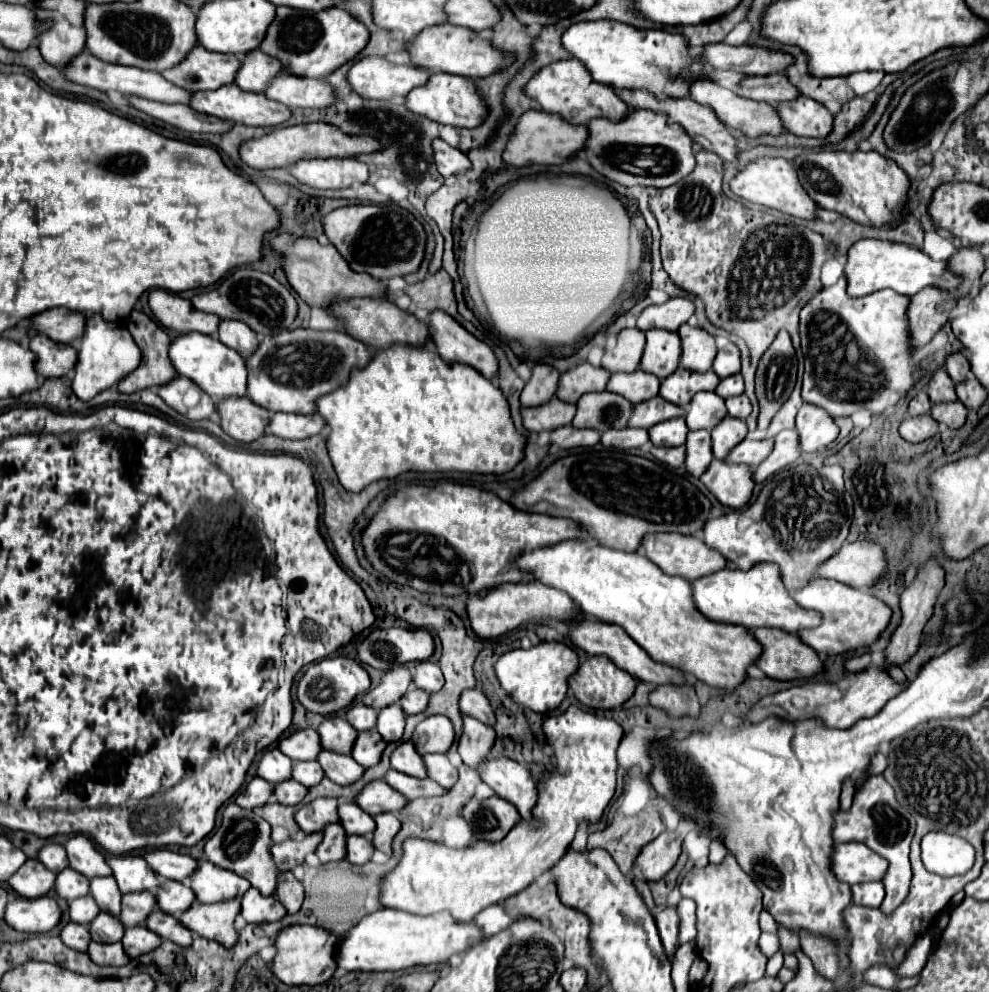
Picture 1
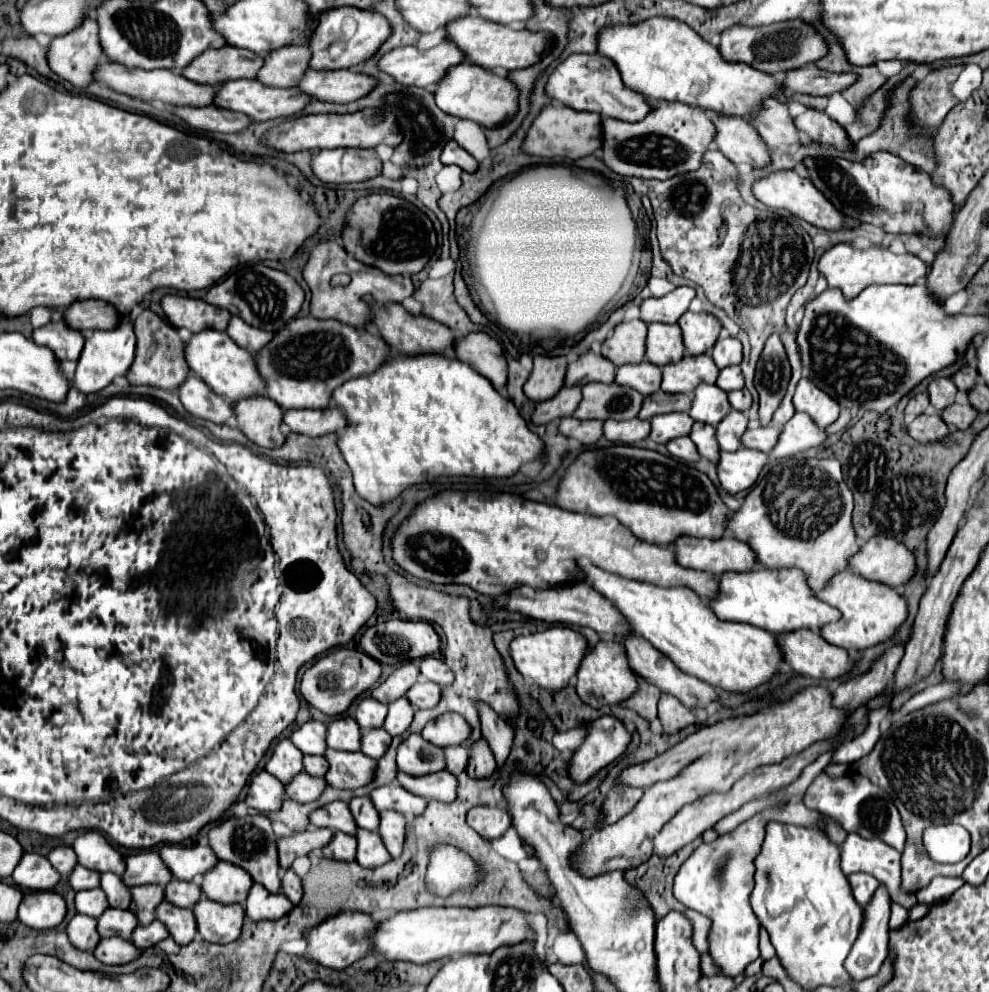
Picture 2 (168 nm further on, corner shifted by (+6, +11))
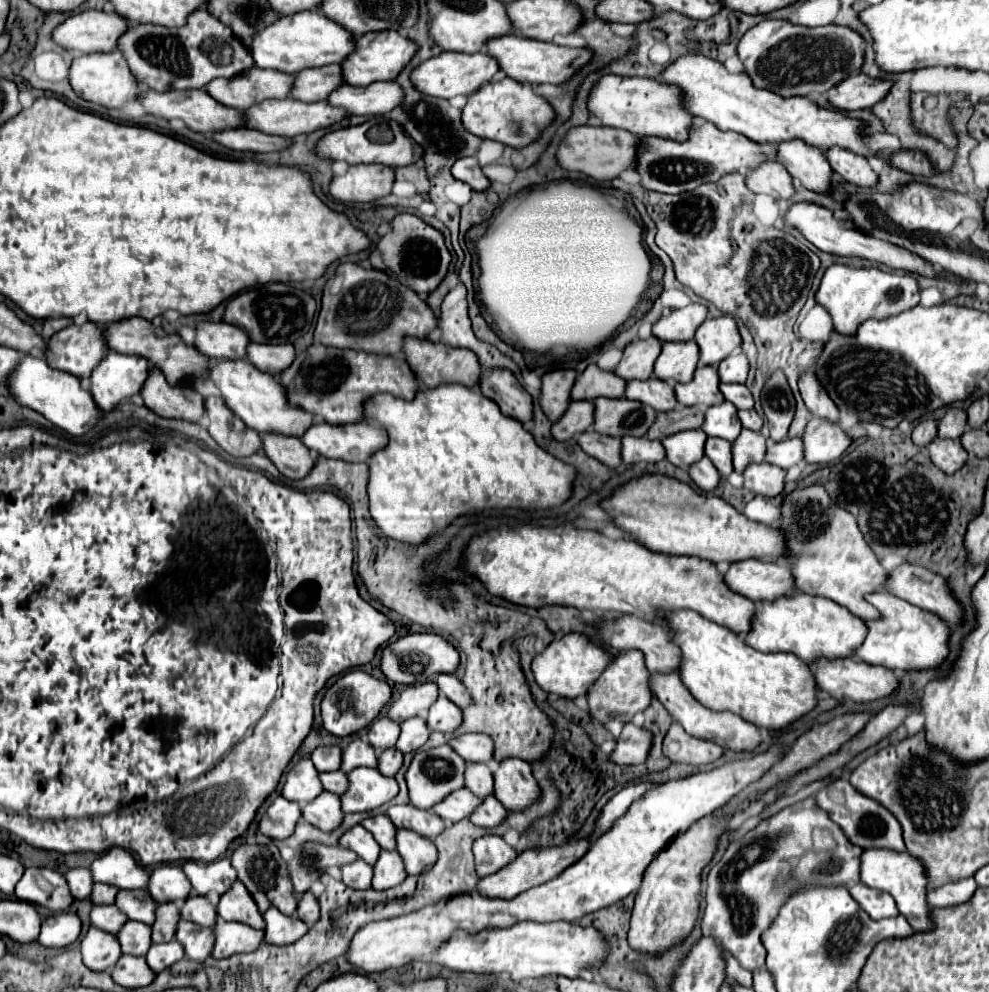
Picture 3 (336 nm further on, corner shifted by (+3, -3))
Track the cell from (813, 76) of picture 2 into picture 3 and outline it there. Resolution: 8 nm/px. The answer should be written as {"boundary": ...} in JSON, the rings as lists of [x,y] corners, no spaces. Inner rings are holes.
{"boundary":[[[862,73],[858,75],[848,75],[842,79],[836,87],[834,93],[828,95],[828,103],[834,109],[840,111],[852,111],[852,109],[868,109],[880,99],[890,89],[890,81],[880,81],[880,79],[870,79]]]}

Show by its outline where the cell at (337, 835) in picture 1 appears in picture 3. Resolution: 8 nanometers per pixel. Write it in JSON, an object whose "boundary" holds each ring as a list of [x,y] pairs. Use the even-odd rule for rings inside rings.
{"boundary":[[[356,859],[354,863],[346,863],[340,867],[344,885],[352,889],[368,889],[372,881],[372,867],[368,863],[362,863],[362,859]]]}

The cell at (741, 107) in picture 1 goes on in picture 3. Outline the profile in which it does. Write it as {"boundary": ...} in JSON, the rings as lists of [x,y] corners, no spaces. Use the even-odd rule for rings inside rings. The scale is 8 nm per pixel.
{"boundary":[[[802,139],[780,141],[776,143],[776,161],[782,163],[786,171],[806,189],[816,193],[828,191],[832,167],[828,165],[822,149],[810,147]]]}

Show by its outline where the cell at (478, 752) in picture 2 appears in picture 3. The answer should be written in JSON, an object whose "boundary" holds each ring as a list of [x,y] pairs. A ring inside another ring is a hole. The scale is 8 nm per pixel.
{"boundary":[[[488,795],[476,807],[474,815],[470,815],[470,821],[480,827],[496,827],[506,819],[506,815],[508,815],[508,811],[502,807],[502,803],[498,803],[498,799],[494,795]]]}

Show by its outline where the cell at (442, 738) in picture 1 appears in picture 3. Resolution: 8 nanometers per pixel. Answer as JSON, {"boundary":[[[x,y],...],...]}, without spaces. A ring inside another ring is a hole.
{"boundary":[[[466,733],[466,735],[458,735],[454,739],[448,741],[450,747],[454,747],[454,751],[458,751],[458,755],[462,755],[462,759],[466,759],[468,763],[486,763],[492,759],[492,739],[486,735],[478,735],[478,733]]]}

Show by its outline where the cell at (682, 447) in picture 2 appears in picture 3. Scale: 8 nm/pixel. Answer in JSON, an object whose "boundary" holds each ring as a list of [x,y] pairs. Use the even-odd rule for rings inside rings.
{"boundary":[[[708,457],[700,459],[700,463],[694,463],[694,467],[688,469],[692,481],[702,489],[702,491],[712,491],[716,489],[718,481],[720,481],[720,473],[716,471],[716,467],[710,463]]]}

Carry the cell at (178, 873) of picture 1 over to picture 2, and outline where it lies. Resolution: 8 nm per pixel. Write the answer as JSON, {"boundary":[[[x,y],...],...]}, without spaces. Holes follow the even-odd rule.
{"boundary":[[[169,843],[163,845],[159,853],[171,869],[173,877],[179,877],[181,881],[193,881],[197,875],[205,875],[219,861],[219,857],[211,851],[209,845],[183,847]]]}

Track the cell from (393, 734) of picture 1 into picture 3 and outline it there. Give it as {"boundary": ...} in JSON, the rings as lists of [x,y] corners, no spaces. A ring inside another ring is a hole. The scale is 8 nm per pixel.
{"boundary":[[[420,717],[402,721],[400,729],[402,729],[402,733],[400,733],[398,741],[396,741],[396,749],[402,751],[402,753],[418,751],[426,743],[426,739],[430,735],[430,729],[428,729],[426,721],[420,719]]]}

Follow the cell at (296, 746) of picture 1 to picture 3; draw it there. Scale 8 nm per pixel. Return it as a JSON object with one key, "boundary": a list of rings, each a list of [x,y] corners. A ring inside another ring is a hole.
{"boundary":[[[322,745],[310,753],[314,767],[322,771],[336,771],[340,767],[340,747],[338,745]]]}

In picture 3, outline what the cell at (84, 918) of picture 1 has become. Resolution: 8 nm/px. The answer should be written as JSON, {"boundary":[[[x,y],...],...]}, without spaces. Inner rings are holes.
{"boundary":[[[96,905],[90,911],[90,923],[102,931],[116,933],[126,921],[126,915],[122,915],[116,905]]]}

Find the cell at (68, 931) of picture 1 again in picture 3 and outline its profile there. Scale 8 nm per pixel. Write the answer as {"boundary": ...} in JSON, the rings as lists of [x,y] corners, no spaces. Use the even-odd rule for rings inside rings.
{"boundary":[[[90,927],[82,939],[82,959],[88,969],[106,971],[114,967],[116,959],[122,955],[120,943],[112,933]]]}

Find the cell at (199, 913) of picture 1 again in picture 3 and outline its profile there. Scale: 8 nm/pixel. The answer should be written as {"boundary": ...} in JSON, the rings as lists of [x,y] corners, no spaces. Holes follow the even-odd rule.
{"boundary":[[[216,919],[212,931],[216,937],[212,949],[214,959],[224,959],[236,953],[250,953],[264,939],[264,931],[256,931],[252,927],[246,927],[244,923],[224,919]]]}

